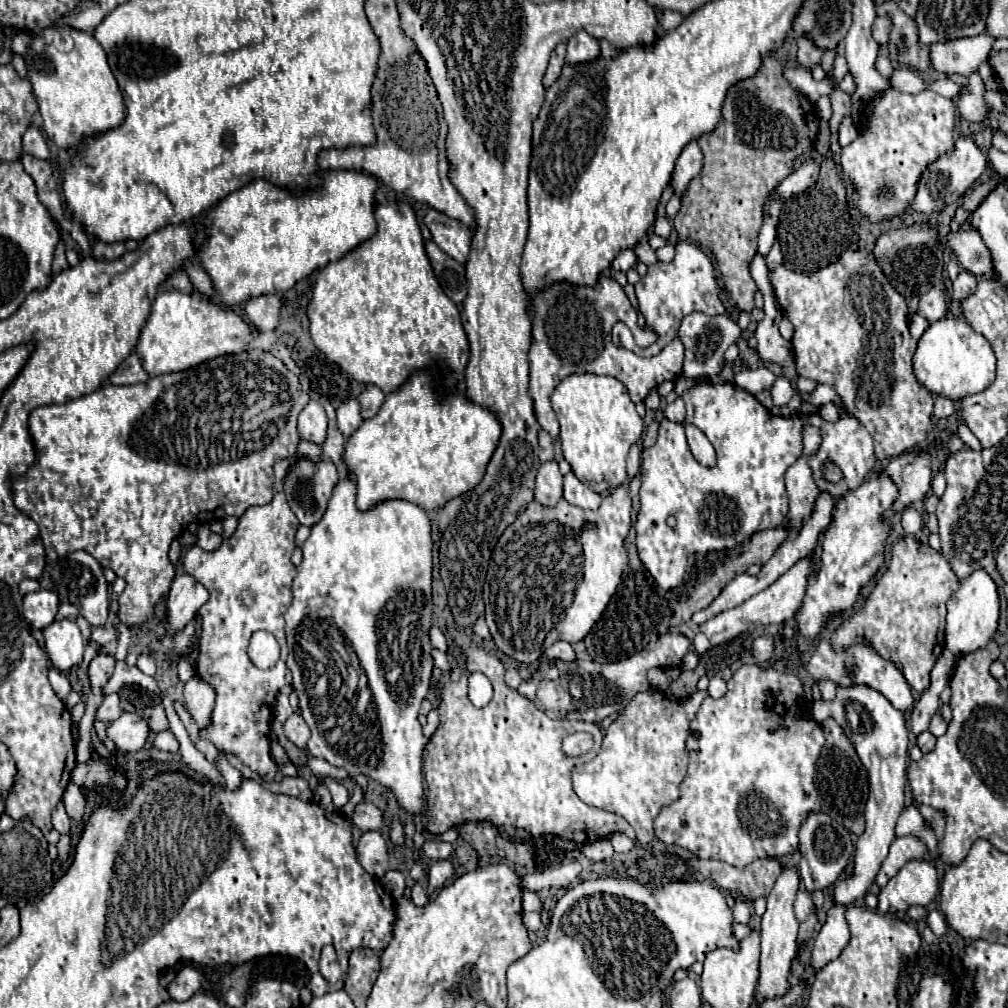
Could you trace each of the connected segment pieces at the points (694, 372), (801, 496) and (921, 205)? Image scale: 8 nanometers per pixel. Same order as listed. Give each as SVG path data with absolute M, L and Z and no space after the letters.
M694 312L682 320L680 340L684 342L686 348L686 360L684 360L684 376L716 376L724 368L724 352L730 344L734 344L740 336L742 330L734 320L730 320L726 314L720 316L706 316L702 312Z
M792 464L786 472L786 490L790 498L790 508L788 508L788 528L790 530L800 530L804 526L804 520L810 518L812 506L816 502L816 496L820 494L818 486L812 480L812 472L808 464Z
M964 136L958 138L952 152L940 156L936 162L932 162L924 170L924 174L918 182L918 194L912 202L912 210L924 212L924 214L934 214L934 212L940 212L948 204L956 204L962 198L962 194L986 172L986 168L988 168L986 154L974 144L974 140L964 138Z

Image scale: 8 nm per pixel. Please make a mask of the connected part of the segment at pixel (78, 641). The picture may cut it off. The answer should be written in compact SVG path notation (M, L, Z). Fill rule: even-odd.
M56 620L44 628L46 652L54 668L60 672L70 672L72 666L82 662L84 638L80 628L72 620Z

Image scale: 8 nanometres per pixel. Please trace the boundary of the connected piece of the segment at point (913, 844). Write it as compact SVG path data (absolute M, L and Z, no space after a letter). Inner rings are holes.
M900 836L892 842L890 846L890 852L886 856L886 860L882 862L882 868L876 876L876 884L880 888L886 886L886 882L898 874L898 870L912 858L924 858L924 860L930 860L930 854L928 854L928 848L914 836Z

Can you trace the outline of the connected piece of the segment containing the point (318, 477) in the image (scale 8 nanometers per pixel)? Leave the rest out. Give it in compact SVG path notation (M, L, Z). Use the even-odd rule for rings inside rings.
M302 458L290 468L284 492L300 524L314 526L324 516L338 480L336 466L326 460L310 462Z

